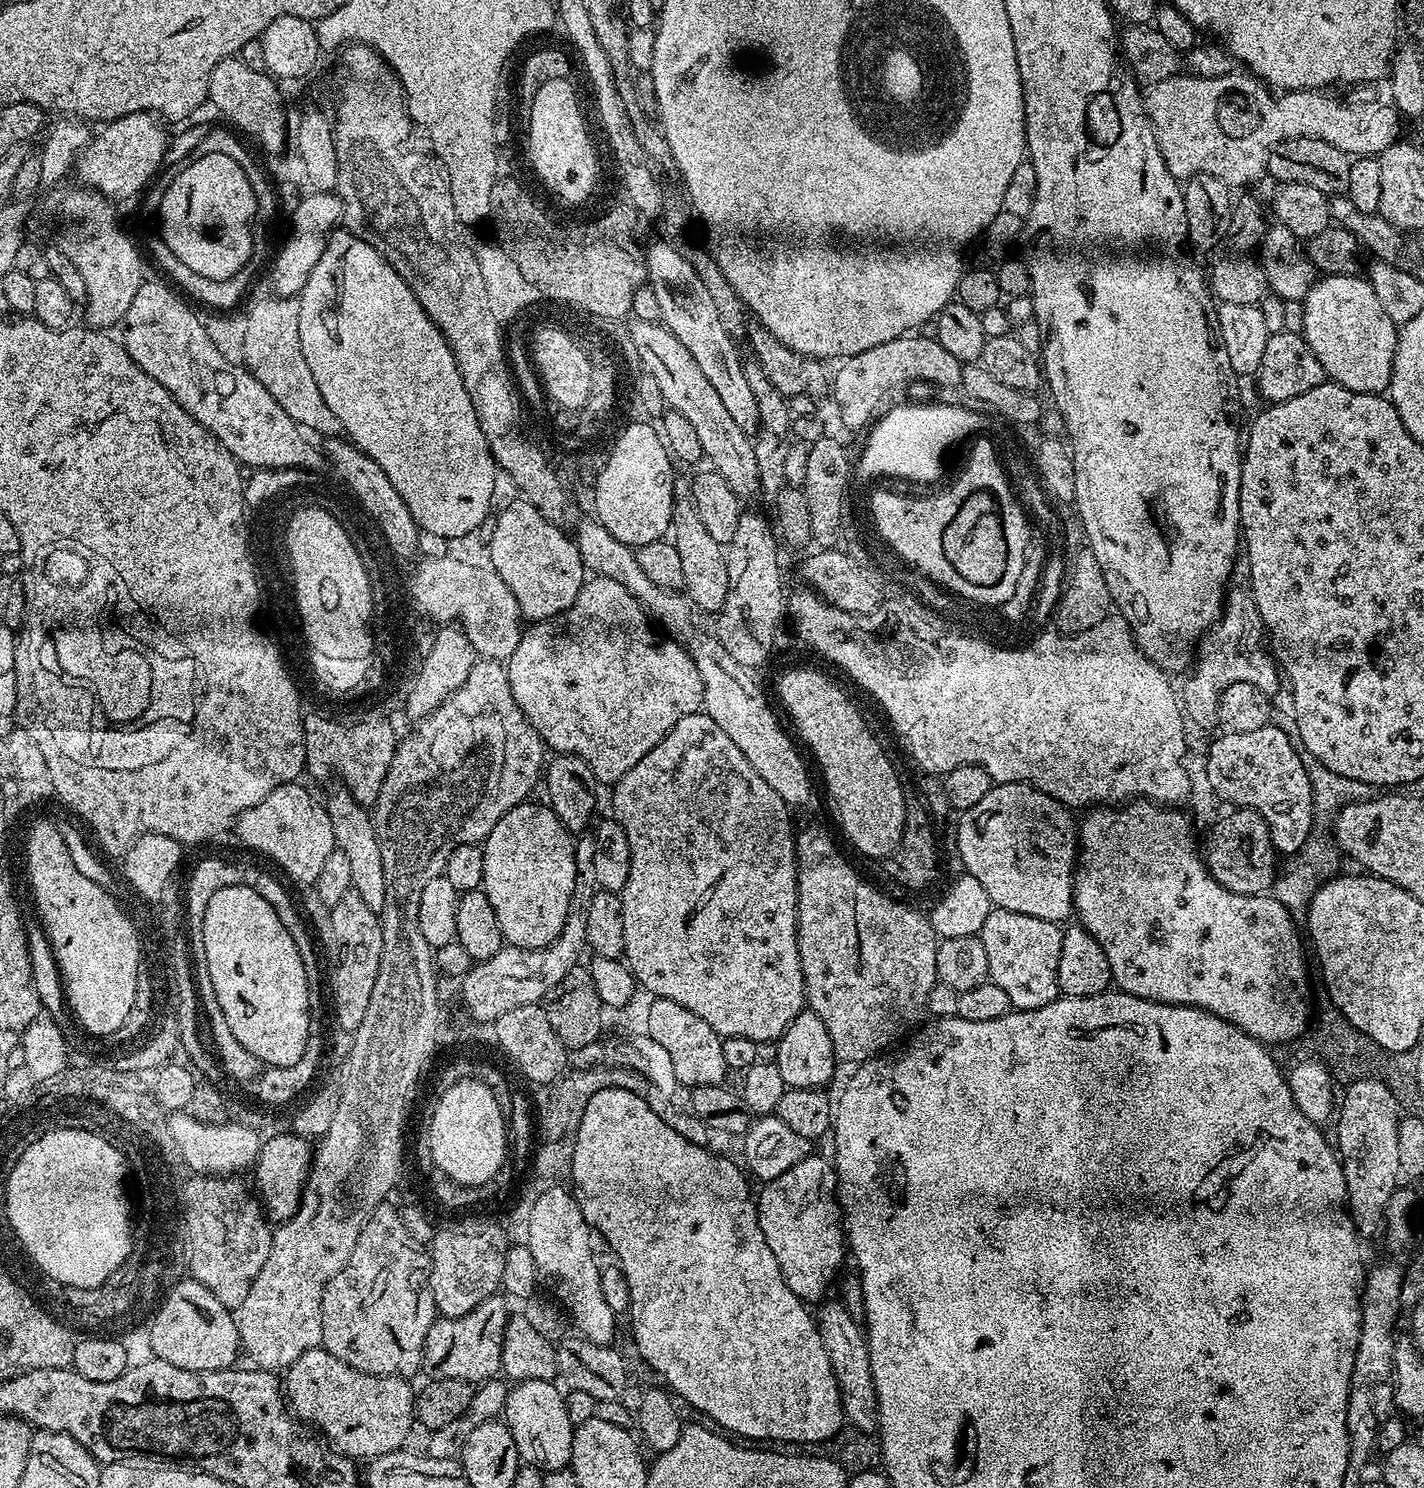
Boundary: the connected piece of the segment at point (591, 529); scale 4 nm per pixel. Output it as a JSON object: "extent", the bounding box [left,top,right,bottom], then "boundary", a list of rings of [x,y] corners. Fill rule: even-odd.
{"extent":[574,518,812,806],"boundary":[[[595,518],[581,519],[575,527],[574,539],[585,569],[592,576],[611,578],[621,586],[626,586],[626,590],[634,594],[634,598],[644,607],[649,617],[690,654],[694,666],[698,666],[698,674],[704,687],[702,711],[714,718],[718,726],[722,726],[734,746],[738,746],[738,750],[746,754],[746,762],[750,762],[750,766],[758,770],[758,775],[778,793],[778,798],[782,798],[790,806],[806,803],[812,796],[812,780],[808,777],[808,768],[804,765],[799,750],[796,749],[797,741],[788,737],[787,730],[772,713],[763,690],[752,677],[753,673],[736,662],[716,636],[707,631],[704,633],[696,625],[697,609],[683,591],[663,588],[646,578],[645,571],[638,566],[636,548],[633,545],[618,542],[618,538],[614,538],[614,534],[610,534],[610,530],[606,530],[606,526],[602,526]]]}

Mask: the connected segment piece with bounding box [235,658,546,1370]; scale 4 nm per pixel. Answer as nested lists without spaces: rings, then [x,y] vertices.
[[[477,659],[461,688],[454,690],[452,696],[446,698],[437,709],[424,719],[421,719],[415,726],[417,728],[413,736],[408,736],[405,740],[403,737],[397,743],[392,765],[386,774],[386,782],[382,782],[382,790],[378,794],[376,803],[370,812],[384,871],[384,901],[382,910],[378,913],[384,945],[382,946],[382,958],[379,959],[378,978],[374,978],[374,994],[370,994],[370,1006],[366,1006],[366,1018],[362,1018],[361,1025],[358,1026],[357,1033],[353,1036],[353,1044],[350,1046],[347,1059],[344,1060],[349,1069],[348,1085],[345,1085],[345,1091],[340,1095],[338,1110],[334,1114],[334,1122],[330,1122],[330,1130],[319,1141],[320,1148],[318,1144],[315,1149],[312,1170],[308,1174],[304,1199],[301,1200],[296,1213],[290,1219],[283,1221],[273,1231],[270,1258],[266,1258],[266,1266],[262,1266],[258,1278],[254,1278],[254,1282],[250,1286],[250,1294],[246,1294],[246,1298],[235,1313],[241,1349],[246,1353],[246,1356],[248,1352],[249,1358],[252,1359],[249,1361],[253,1365],[264,1370],[286,1370],[295,1360],[302,1358],[302,1354],[306,1354],[306,1350],[321,1347],[322,1294],[326,1290],[330,1278],[334,1278],[334,1274],[338,1274],[338,1270],[342,1270],[342,1266],[346,1266],[346,1262],[358,1242],[360,1231],[366,1226],[372,1211],[379,1204],[387,1201],[388,1195],[386,1195],[383,1186],[392,1184],[394,1175],[396,1175],[394,1163],[400,1164],[396,1157],[401,1154],[401,1149],[396,1145],[396,1140],[400,1136],[400,1131],[412,1116],[412,1103],[416,1100],[416,1087],[422,1083],[422,1077],[419,1076],[418,1070],[412,1070],[412,1022],[416,1022],[416,1016],[430,1016],[428,1010],[434,1010],[432,1008],[434,1004],[432,1004],[430,998],[434,998],[434,993],[438,991],[438,985],[436,985],[438,969],[434,963],[434,949],[426,942],[426,938],[422,936],[418,924],[418,904],[420,904],[422,892],[431,880],[443,875],[446,862],[449,860],[453,850],[463,844],[480,844],[483,842],[490,834],[490,830],[494,830],[496,823],[510,809],[525,803],[531,797],[528,795],[535,788],[538,788],[546,767],[545,742],[538,734],[538,730],[534,730],[534,726],[530,726],[526,714],[522,714],[522,710],[518,710],[518,702],[514,702],[514,694],[510,690],[505,665],[494,660]]]

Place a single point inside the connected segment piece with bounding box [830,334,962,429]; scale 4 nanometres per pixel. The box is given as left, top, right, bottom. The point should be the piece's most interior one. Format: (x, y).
(863, 382)

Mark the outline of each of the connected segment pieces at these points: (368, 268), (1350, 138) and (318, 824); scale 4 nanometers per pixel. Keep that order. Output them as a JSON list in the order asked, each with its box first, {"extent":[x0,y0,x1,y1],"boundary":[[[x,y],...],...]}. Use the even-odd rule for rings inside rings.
[{"extent":[298,230,498,540],"boundary":[[[337,230],[329,236],[326,250],[322,250],[318,262],[314,262],[314,270],[310,270],[310,278],[306,278],[306,286],[298,299],[298,338],[302,338],[302,354],[306,358],[306,366],[310,366],[310,374],[314,374],[314,382],[318,382],[318,390],[322,390],[322,398],[326,398],[326,406],[330,406],[338,422],[342,422],[343,435],[370,458],[374,458],[382,470],[386,470],[386,478],[390,478],[390,482],[394,482],[394,490],[402,494],[402,502],[406,502],[410,512],[416,512],[416,520],[421,520],[424,528],[430,529],[429,537],[441,536],[444,540],[456,540],[459,536],[470,535],[487,518],[492,508],[492,491],[496,488],[496,476],[498,480],[498,465],[482,434],[478,414],[474,414],[470,394],[466,394],[466,386],[462,386],[462,374],[454,354],[438,326],[425,314],[410,286],[406,286],[398,270],[386,262],[386,258],[373,244],[351,230]]]},{"extent":[1142,70,1401,190],"boundary":[[[1233,70],[1222,74],[1222,78],[1202,78],[1191,74],[1171,76],[1164,82],[1151,85],[1143,93],[1142,103],[1144,115],[1148,117],[1152,133],[1156,136],[1162,162],[1166,162],[1166,170],[1170,170],[1172,176],[1184,182],[1190,176],[1210,174],[1227,184],[1229,189],[1237,190],[1243,184],[1265,179],[1268,153],[1286,138],[1322,138],[1322,142],[1338,146],[1338,150],[1347,152],[1352,158],[1379,157],[1381,152],[1401,139],[1401,113],[1391,103],[1348,105],[1324,94],[1320,90],[1284,90],[1277,94],[1247,71]]]},{"extent":[234,782,337,886],"boundary":[[[293,782],[291,784],[283,784],[282,786],[278,786],[278,790],[270,790],[270,794],[266,798],[262,798],[262,802],[258,802],[258,806],[250,806],[250,810],[246,810],[240,815],[239,818],[236,819],[234,833],[236,832],[237,838],[240,839],[246,847],[253,848],[254,851],[261,852],[264,856],[269,856],[269,858],[272,859],[278,867],[284,868],[285,874],[288,875],[290,879],[297,880],[300,884],[308,884],[308,886],[312,886],[315,885],[316,879],[318,878],[318,873],[322,871],[322,865],[326,863],[326,857],[328,857],[329,854],[337,848],[337,846],[334,838],[333,827],[330,822],[330,815],[328,815],[325,805],[321,803],[320,800],[319,802],[316,801],[315,798],[303,788],[302,785],[303,783]]]}]

